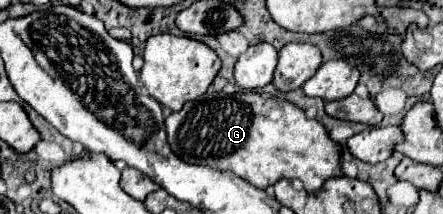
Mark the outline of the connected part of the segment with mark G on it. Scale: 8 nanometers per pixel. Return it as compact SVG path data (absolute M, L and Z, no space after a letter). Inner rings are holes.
M207 92L205 96L187 102L179 112L167 116L165 126L167 126L169 146L181 160L189 164L233 170L237 176L241 176L255 188L273 186L281 178L289 178L289 180L299 178L307 192L315 192L325 184L325 180L341 176L339 170L341 146L329 140L327 130L321 122L307 118L299 106L285 100L263 98L261 94L253 94L253 92L237 92L237 94Z

